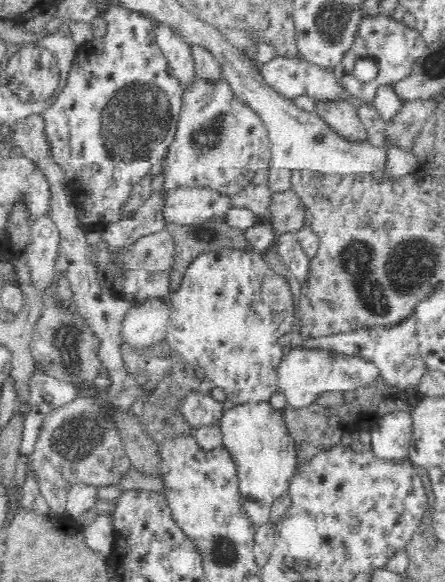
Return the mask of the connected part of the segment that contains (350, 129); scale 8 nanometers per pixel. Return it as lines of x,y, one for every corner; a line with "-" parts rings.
320,101
315,111
332,130
348,142
367,142
367,125
360,121
356,106
348,101

